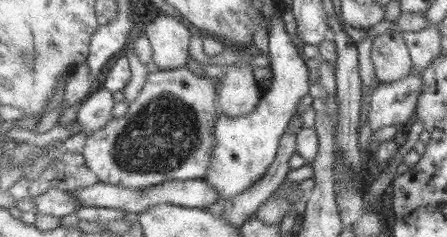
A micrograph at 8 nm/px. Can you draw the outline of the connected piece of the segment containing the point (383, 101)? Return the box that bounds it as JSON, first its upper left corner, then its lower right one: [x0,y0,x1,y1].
[365,67,422,131]

